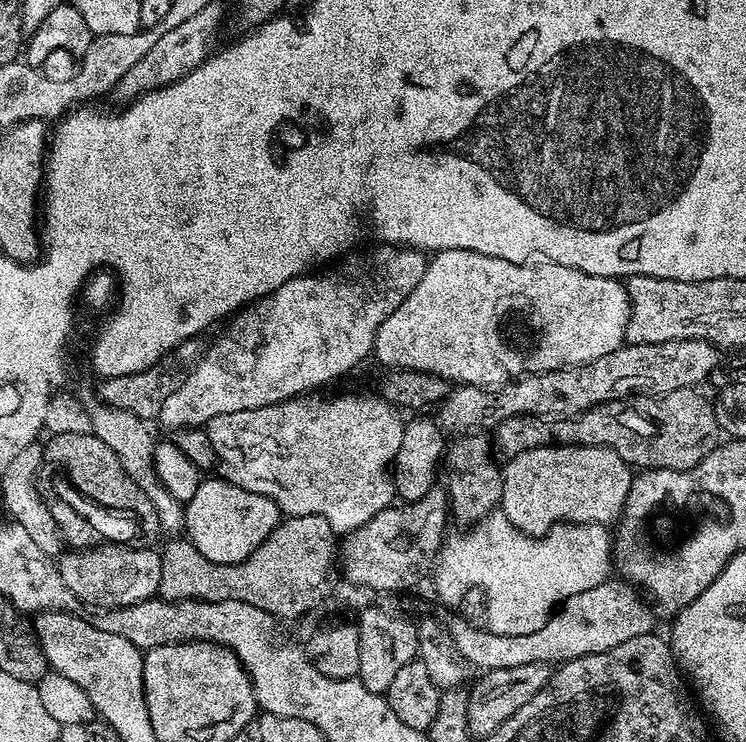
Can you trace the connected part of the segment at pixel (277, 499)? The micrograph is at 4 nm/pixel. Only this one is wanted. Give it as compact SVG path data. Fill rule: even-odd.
M348 392L333 400L320 395L324 394L305 394L254 410L218 414L206 425L206 431L217 461L228 467L232 483L268 496L284 516L318 514L330 522L333 532L347 534L393 503L392 466L398 446L402 446L405 421L379 394Z

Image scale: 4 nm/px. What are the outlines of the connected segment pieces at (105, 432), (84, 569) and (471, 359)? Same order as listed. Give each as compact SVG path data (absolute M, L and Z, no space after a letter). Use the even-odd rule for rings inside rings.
M96 402L94 406L92 404L88 408L88 412L93 433L102 442L106 442L111 450L114 450L126 473L130 474L138 486L146 492L150 502L154 504L161 529L165 533L172 532L168 534L179 533L184 527L184 504L178 498L174 498L174 494L170 494L170 490L166 490L166 486L162 486L156 471L152 468L157 441L152 440L152 432L148 429L149 421L140 419L134 413L127 412L126 409L114 408L103 402Z
M101 543L97 546L85 546L79 550L68 550L59 557L58 567L62 574L62 582L80 599L81 605L97 604L97 609L121 608L137 604L143 600L151 600L159 593L162 582L162 562L160 552L152 548L136 548L123 544Z
M442 250L429 259L426 270L422 274L422 282L410 290L406 302L382 322L372 347L374 360L385 364L385 369L404 369L406 371L424 371L438 375L457 385L469 384L479 388L497 389L503 385L511 384L522 376L533 376L539 372L553 372L559 368L577 368L580 364L594 362L594 358L602 358L602 354L610 354L626 343L626 326L630 322L632 303L628 297L627 287L617 277L595 276L586 274L582 270L574 270L570 266L562 266L553 260L541 259L539 262L525 262L515 264L506 262L502 258L494 258L486 254L478 254L474 250Z

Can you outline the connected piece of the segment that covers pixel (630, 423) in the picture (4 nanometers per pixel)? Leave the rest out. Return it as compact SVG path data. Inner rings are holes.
M679 388L663 394L637 394L623 400L611 400L581 412L579 416L567 418L545 418L542 416L515 416L498 422L491 429L492 451L501 461L513 460L526 450L541 448L547 444L593 444L614 450L633 469L665 468L675 472L688 472L702 458L706 458L717 444L721 443L722 433L716 421L713 401L708 400L696 388Z

